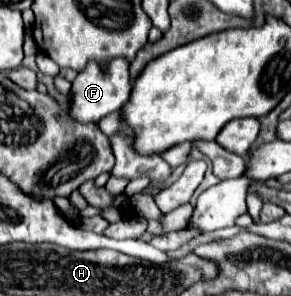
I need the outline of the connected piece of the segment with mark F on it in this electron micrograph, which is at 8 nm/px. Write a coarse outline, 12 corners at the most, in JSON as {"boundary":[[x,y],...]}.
{"boundary":[[89,63],[71,85],[69,117],[99,123],[127,103],[129,63]]}

